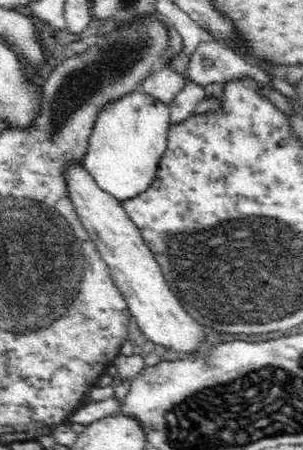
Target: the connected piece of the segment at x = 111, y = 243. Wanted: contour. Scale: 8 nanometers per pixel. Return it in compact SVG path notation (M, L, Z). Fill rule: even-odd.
M80 162L66 164L64 179L68 185L68 195L74 203L75 216L82 221L91 244L107 264L111 278L115 279L115 286L118 286L118 291L124 297L130 315L138 323L142 334L150 342L164 346L167 352L193 349L206 332L187 314L178 297L173 294L155 255L146 245L141 230L124 212L125 207L117 198L102 190Z

